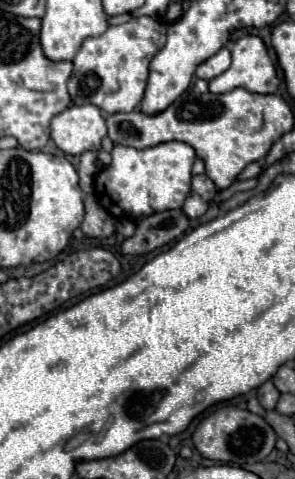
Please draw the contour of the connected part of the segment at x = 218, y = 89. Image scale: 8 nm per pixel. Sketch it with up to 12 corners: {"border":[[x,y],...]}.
{"border":[[234,41],[230,69],[208,85],[216,95],[244,87],[276,93],[278,77],[264,41]]}

